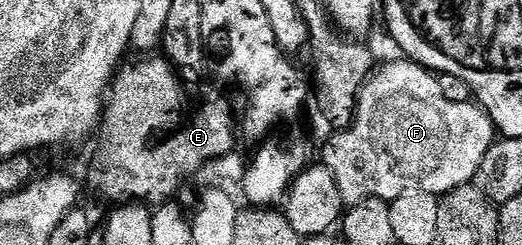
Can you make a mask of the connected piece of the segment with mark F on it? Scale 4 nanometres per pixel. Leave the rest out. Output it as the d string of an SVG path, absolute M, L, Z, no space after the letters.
M400 59L378 64L369 74L357 100L357 114L351 124L332 135L333 142L325 149L323 164L335 175L341 198L346 206L357 205L367 197L392 202L407 191L427 191L444 195L455 187L468 185L476 178L483 155L495 140L495 122L480 104L472 100L455 103L443 95L437 77L416 61Z

